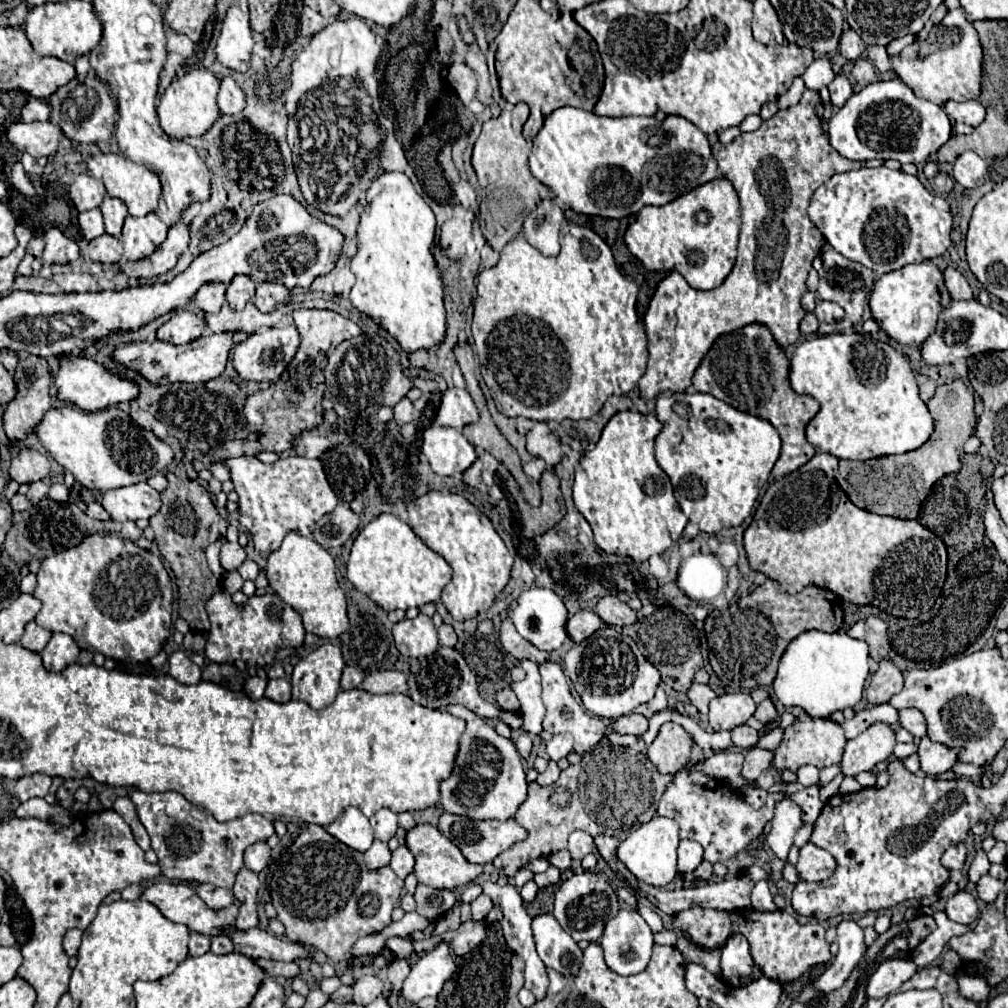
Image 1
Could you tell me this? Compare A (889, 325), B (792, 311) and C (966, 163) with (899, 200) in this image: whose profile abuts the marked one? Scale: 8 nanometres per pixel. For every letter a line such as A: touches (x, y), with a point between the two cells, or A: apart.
A: touches (904, 266)
B: touches (810, 201)
C: apart

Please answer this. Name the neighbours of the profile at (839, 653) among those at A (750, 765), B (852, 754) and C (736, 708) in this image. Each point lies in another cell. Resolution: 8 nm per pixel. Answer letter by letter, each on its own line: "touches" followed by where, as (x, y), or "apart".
A: apart
B: apart
C: apart

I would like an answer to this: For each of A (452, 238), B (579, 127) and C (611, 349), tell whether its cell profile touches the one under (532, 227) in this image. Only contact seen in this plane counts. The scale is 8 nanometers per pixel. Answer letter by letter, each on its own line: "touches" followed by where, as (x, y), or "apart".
A: apart
B: touches (560, 202)
C: touches (538, 249)

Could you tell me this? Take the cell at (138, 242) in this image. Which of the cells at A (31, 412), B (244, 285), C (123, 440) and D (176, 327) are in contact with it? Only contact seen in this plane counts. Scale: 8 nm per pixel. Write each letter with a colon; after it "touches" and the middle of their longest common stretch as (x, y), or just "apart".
A: apart
B: apart
C: apart
D: apart

